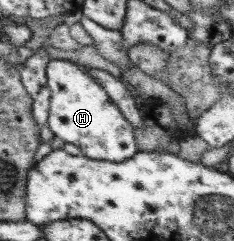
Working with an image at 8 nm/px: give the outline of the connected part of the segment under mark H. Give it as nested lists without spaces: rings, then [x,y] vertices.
[[[53,59],[47,64],[46,79],[50,87],[49,129],[65,143],[72,143],[81,149],[84,157],[122,163],[137,154],[134,127],[121,114],[101,84],[97,84],[95,78],[91,78],[83,67],[87,66],[65,59]]]

